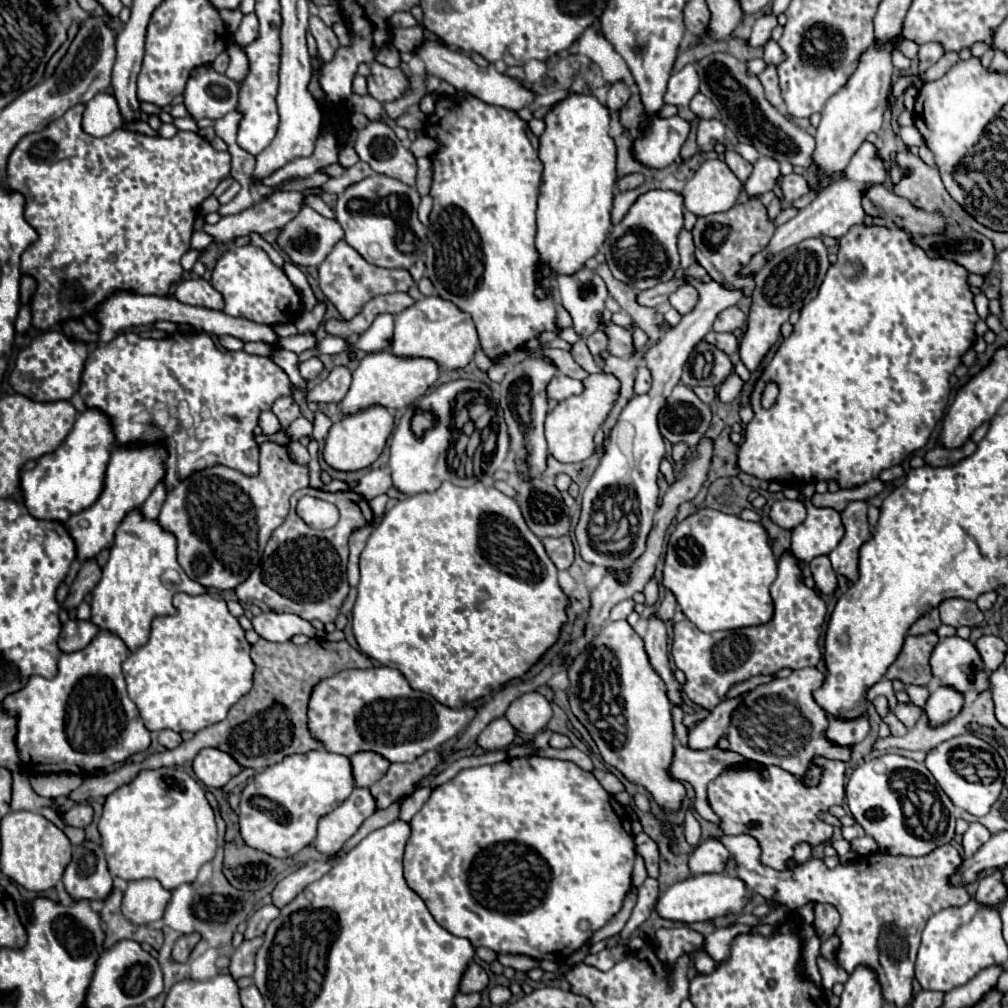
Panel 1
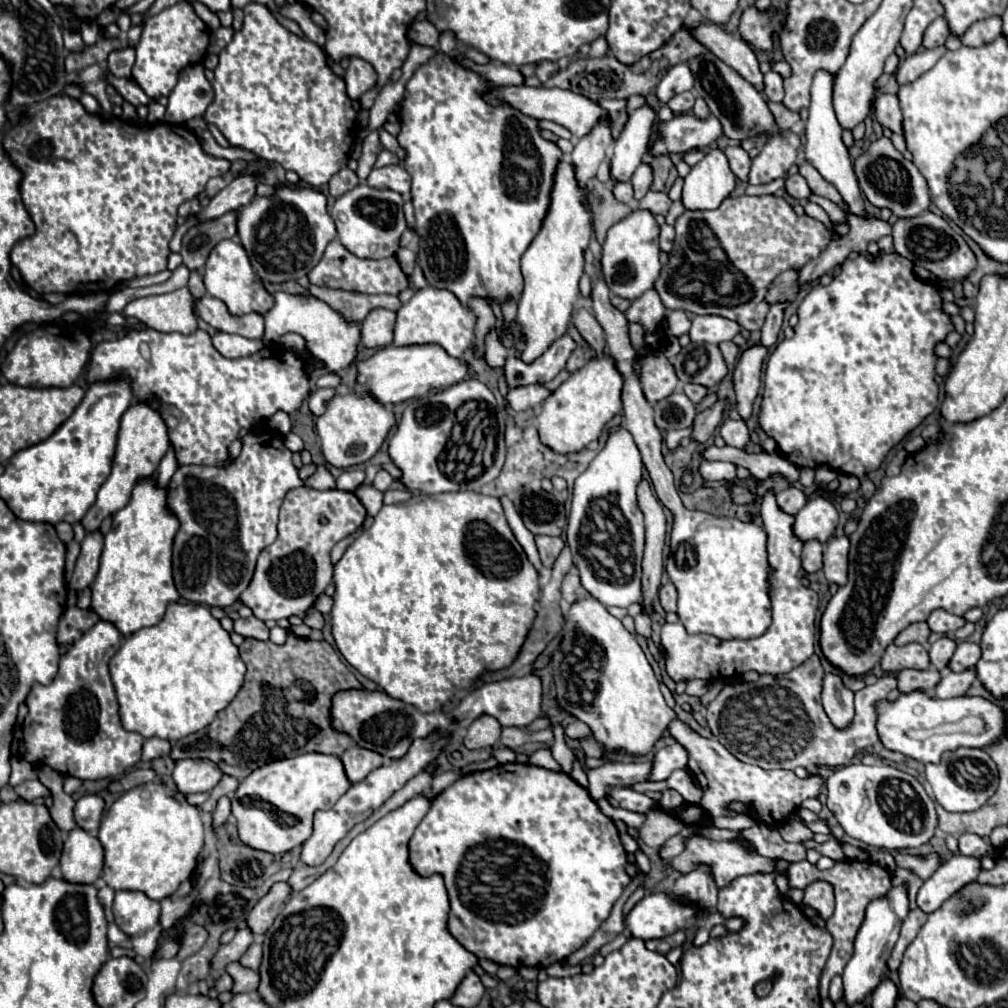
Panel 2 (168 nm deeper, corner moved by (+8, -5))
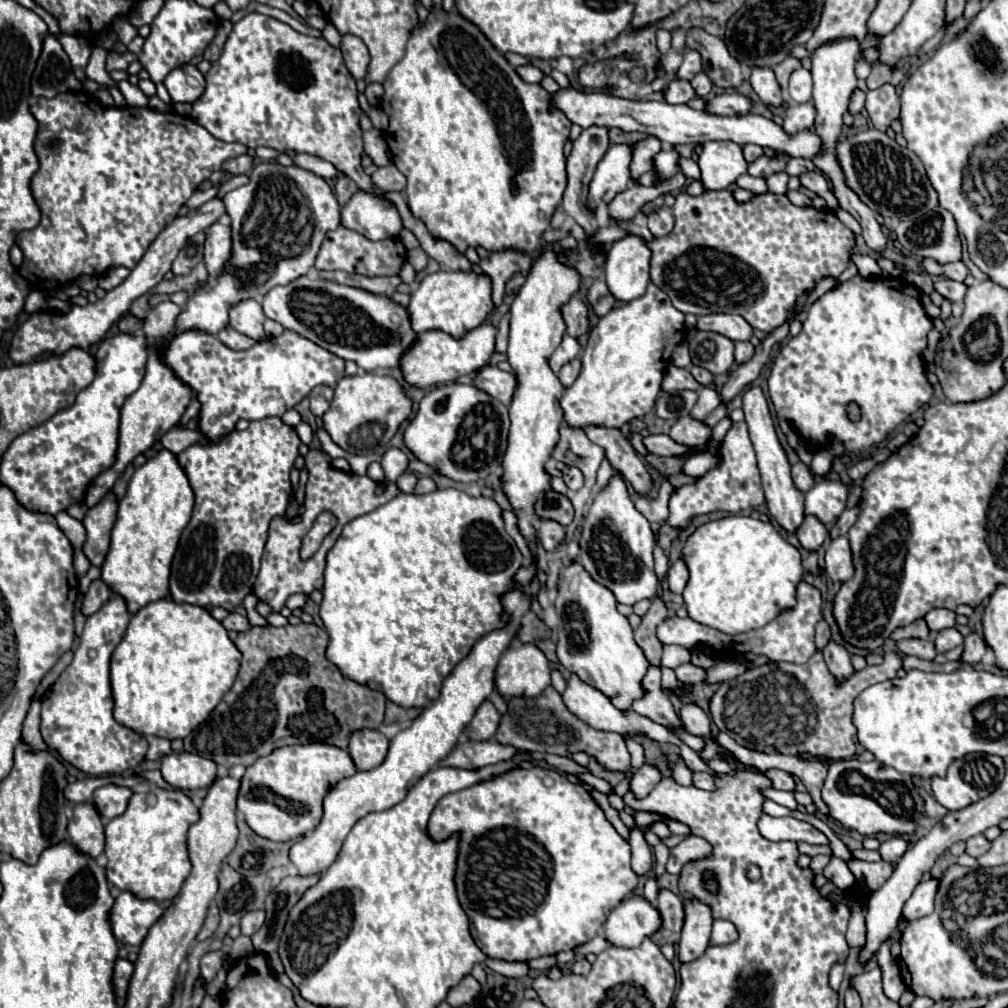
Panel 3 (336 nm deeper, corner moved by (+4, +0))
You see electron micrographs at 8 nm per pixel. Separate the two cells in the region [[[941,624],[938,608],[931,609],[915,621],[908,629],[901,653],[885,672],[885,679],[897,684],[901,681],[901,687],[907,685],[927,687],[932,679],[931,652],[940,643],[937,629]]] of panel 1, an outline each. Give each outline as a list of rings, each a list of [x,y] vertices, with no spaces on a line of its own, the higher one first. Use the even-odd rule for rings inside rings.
[[[938,608],[931,609],[927,614],[923,615],[920,619],[915,621],[911,628],[908,629],[908,634],[917,636],[917,635],[926,635],[926,633],[937,632],[939,626],[942,624],[940,618],[940,612]]]
[[[937,632],[917,636],[906,634],[901,653],[885,672],[885,679],[897,684],[901,681],[901,687],[907,685],[927,687],[932,679],[931,652],[938,643],[940,638]]]

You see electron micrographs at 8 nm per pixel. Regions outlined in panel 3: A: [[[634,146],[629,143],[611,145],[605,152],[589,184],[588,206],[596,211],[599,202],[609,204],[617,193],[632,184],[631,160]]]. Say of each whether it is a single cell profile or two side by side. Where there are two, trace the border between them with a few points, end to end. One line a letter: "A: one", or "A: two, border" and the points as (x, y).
A: one

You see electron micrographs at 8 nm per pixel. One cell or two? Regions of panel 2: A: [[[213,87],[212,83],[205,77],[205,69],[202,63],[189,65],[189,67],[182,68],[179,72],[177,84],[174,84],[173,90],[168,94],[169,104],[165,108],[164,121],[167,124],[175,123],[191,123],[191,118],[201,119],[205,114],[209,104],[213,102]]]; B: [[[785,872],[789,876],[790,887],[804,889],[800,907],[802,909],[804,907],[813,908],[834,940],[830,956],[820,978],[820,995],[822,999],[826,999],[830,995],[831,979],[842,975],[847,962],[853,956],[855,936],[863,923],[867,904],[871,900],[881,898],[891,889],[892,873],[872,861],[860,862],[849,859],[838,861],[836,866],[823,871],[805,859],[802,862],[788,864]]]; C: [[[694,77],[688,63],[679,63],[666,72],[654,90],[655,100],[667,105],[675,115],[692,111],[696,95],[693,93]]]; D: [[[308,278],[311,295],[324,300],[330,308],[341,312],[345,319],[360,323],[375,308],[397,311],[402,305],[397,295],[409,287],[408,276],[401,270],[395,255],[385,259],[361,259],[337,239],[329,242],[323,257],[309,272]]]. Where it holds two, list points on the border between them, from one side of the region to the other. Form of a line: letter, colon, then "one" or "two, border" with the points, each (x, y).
A: one
B: two, border (803, 888), (815, 879), (826, 880), (832, 886), (835, 905), (832, 913), (824, 923)
C: two, border (692, 91), (687, 90), (676, 93), (666, 104)
D: two, border (311, 285), (339, 287), (345, 290), (361, 291), (370, 294), (390, 293), (396, 295)

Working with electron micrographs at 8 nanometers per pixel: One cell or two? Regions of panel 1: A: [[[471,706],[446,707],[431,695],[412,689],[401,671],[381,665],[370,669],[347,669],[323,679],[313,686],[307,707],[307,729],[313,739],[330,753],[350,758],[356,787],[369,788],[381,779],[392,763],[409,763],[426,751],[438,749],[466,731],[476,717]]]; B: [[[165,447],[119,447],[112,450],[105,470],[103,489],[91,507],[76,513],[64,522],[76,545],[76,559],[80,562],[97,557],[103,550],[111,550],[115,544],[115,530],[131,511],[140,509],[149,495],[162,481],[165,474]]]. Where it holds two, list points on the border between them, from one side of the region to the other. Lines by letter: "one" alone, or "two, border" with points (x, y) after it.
A: two, border (350, 758), (357, 751), (371, 750), (380, 754), (391, 763)
B: one

